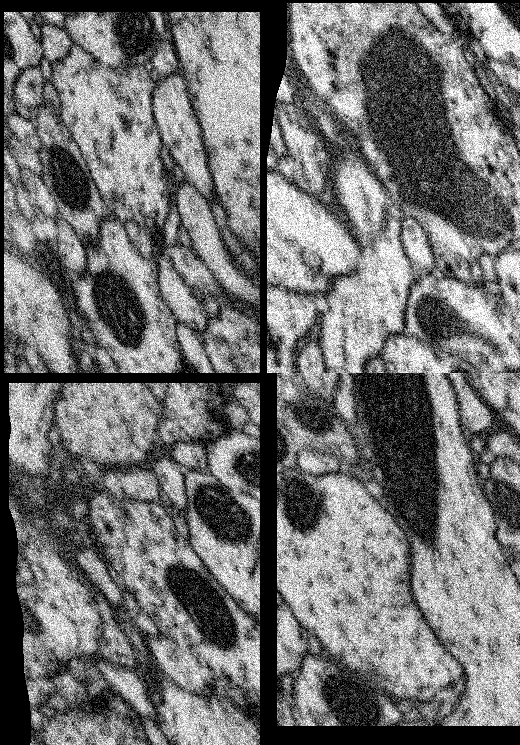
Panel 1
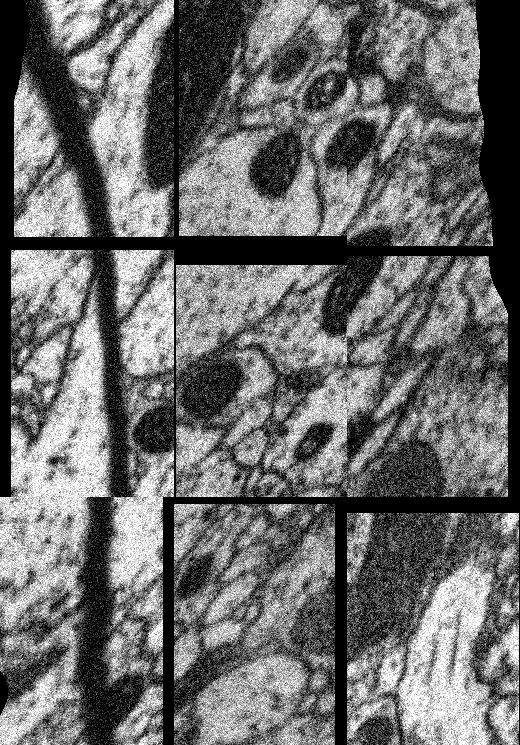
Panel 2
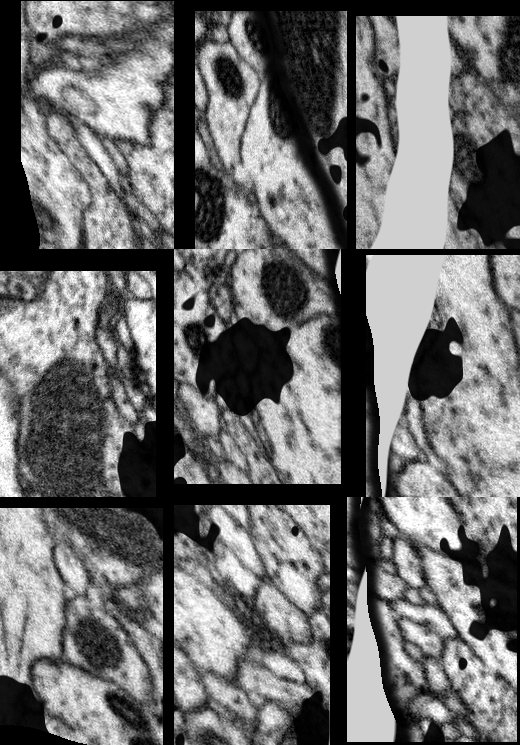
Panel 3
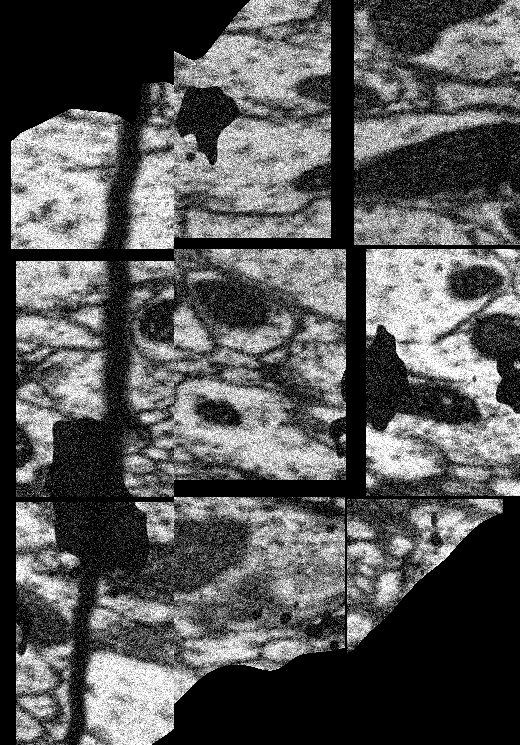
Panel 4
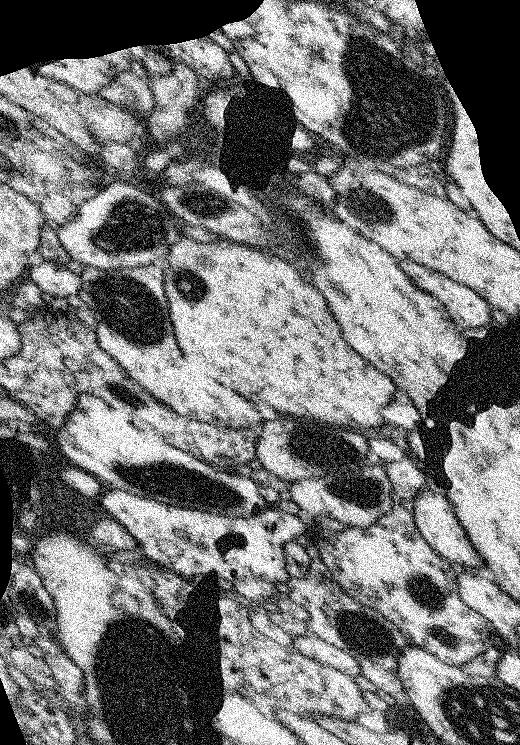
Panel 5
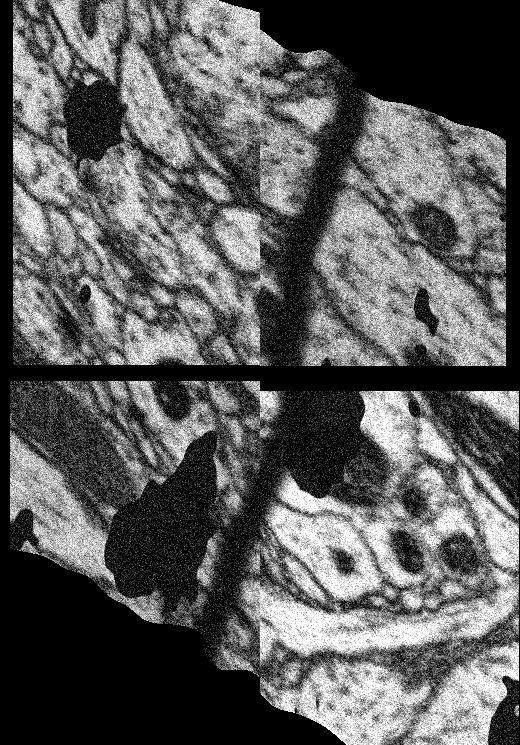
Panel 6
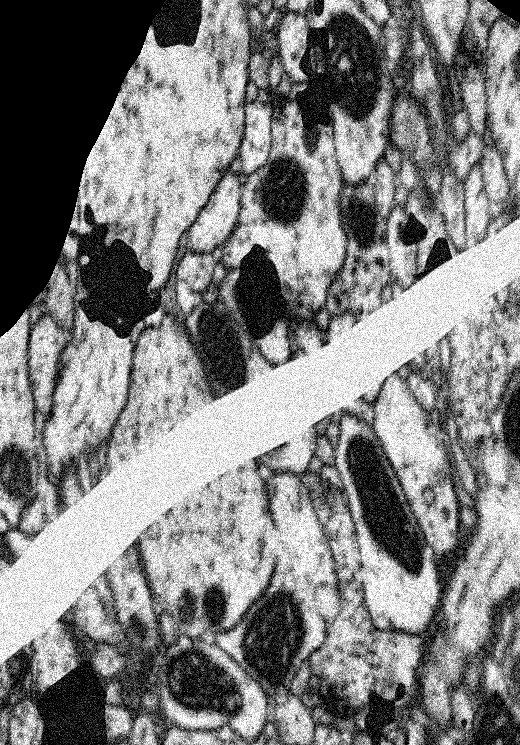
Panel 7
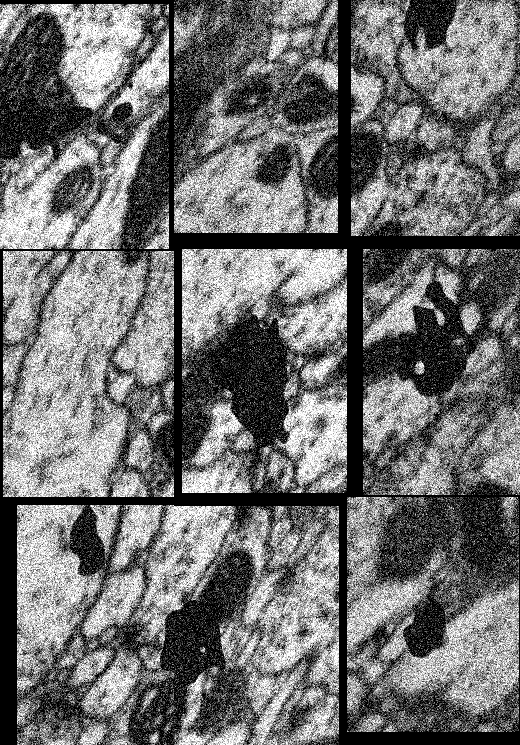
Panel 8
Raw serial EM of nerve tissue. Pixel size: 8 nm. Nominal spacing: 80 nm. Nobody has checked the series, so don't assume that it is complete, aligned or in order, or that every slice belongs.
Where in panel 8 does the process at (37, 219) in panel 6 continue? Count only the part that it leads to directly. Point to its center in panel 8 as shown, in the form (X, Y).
(253, 606)

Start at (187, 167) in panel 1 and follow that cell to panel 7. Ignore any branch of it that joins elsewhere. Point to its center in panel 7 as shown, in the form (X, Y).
(213, 223)

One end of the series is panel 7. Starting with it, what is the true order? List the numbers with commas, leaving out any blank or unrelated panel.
7, 5, 8, 4, 1, 2, 3, 6

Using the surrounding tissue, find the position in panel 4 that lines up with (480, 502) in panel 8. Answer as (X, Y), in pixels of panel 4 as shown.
(242, 595)

